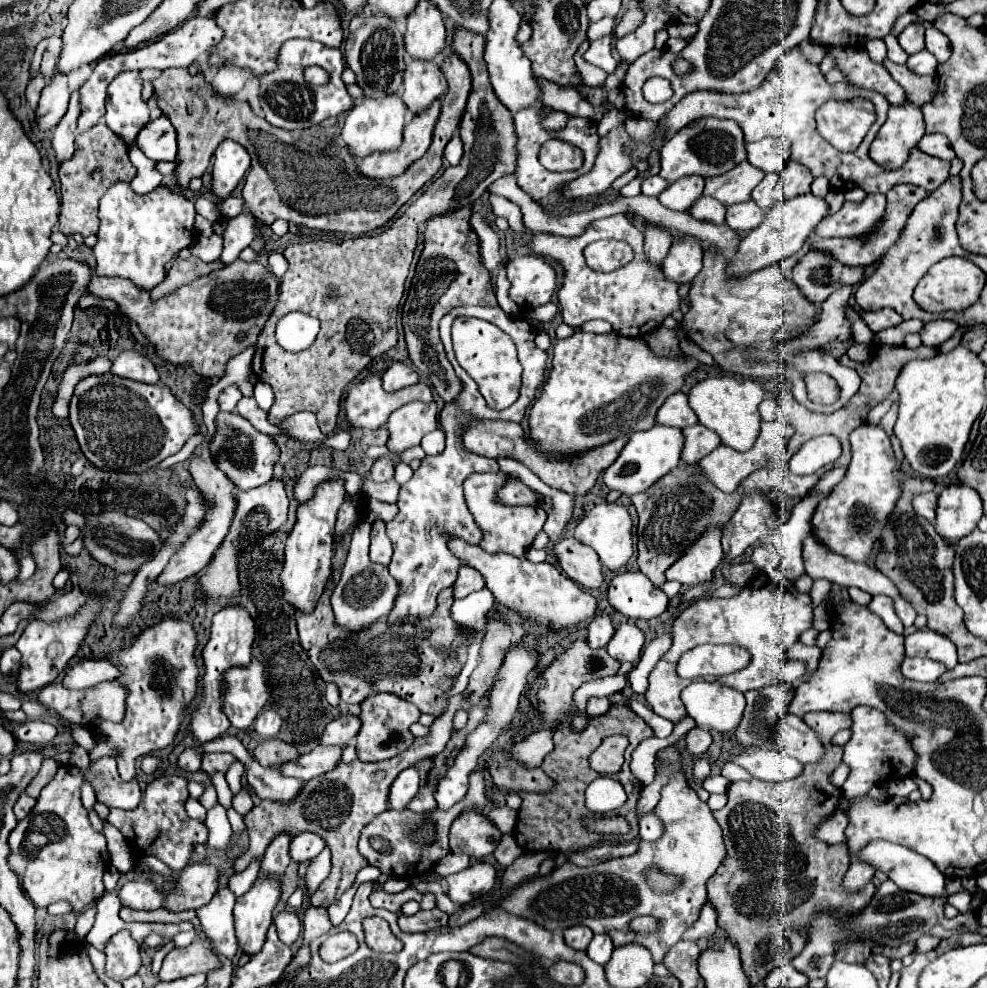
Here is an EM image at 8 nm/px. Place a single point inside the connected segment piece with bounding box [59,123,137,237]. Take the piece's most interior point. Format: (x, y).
(101, 156)

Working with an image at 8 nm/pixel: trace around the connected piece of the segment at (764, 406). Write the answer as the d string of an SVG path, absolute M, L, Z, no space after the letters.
M767 397L761 403L761 417L763 417L763 421L773 421L775 419L775 409L777 409L777 401L773 401L773 399Z

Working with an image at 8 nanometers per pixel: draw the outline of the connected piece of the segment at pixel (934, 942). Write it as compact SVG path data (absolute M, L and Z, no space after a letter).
M925 935L920 937L916 941L916 951L919 953L925 953L932 949L935 949L941 940L937 937Z

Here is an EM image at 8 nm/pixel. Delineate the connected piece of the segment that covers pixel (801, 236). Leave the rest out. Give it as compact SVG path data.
M805 193L805 195L797 195L793 199L781 201L779 205L775 205L769 211L767 219L757 229L753 229L751 233L747 233L743 237L739 251L731 259L729 273L753 273L775 261L795 255L803 247L803 243L807 241L811 231L817 227L817 223L823 217L827 217L827 213L829 213L829 203L823 197L813 195L813 193Z

